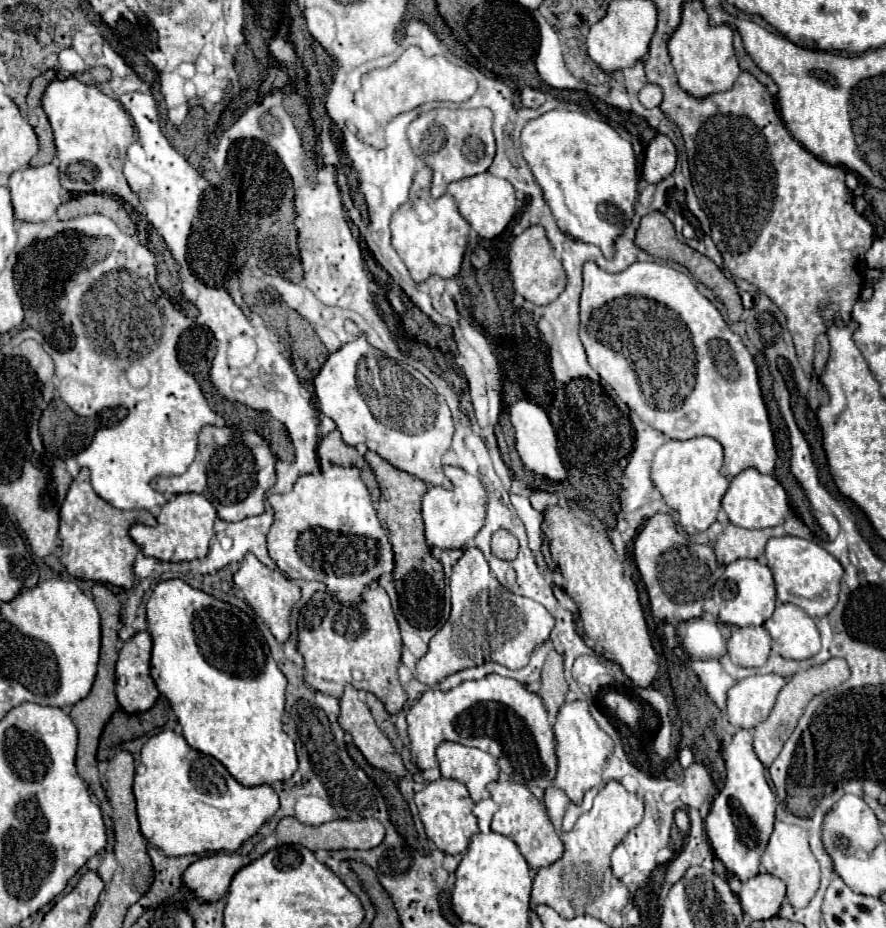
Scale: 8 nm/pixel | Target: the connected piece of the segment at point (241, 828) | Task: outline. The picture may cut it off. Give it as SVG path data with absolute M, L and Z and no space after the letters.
M160 731L158 735L150 737L144 743L140 757L136 761L134 797L142 835L164 855L170 857L194 855L194 853L200 855L206 851L220 851L220 849L236 851L278 811L278 795L270 785L258 785L258 787L240 785L220 761L200 751L194 751L186 743L186 739L182 735L176 735L174 731Z

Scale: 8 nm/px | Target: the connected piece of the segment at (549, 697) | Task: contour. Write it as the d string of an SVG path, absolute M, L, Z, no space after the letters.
M550 651L542 669L542 689L540 697L546 703L546 709L550 713L550 721L556 719L558 709L564 703L564 697L568 693L568 683L564 679L564 665L562 665L562 655L556 651Z

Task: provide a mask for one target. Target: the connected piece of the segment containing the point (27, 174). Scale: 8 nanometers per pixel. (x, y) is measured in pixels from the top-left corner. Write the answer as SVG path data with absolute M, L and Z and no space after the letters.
M52 163L12 173L8 189L12 193L14 215L20 221L48 221L60 207L62 187L58 183L58 167Z

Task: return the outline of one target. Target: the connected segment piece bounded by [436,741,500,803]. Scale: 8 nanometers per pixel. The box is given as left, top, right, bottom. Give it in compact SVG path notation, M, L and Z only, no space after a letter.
M444 741L436 749L436 757L440 763L442 777L464 783L474 803L490 797L486 785L496 781L500 773L496 759L490 753L476 747L464 747L460 743Z

